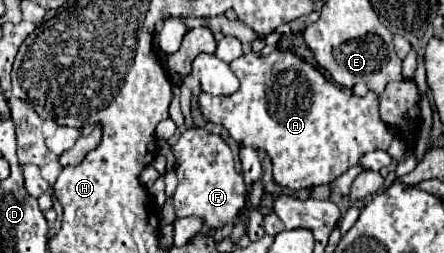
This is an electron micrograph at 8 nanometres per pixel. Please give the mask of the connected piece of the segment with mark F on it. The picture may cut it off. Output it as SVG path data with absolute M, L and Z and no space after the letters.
M189 127L173 151L177 159L175 173L179 179L177 191L173 195L177 219L197 215L211 231L217 231L225 223L233 221L245 205L245 183L243 175L235 171L229 145L219 135L207 133L203 127Z

